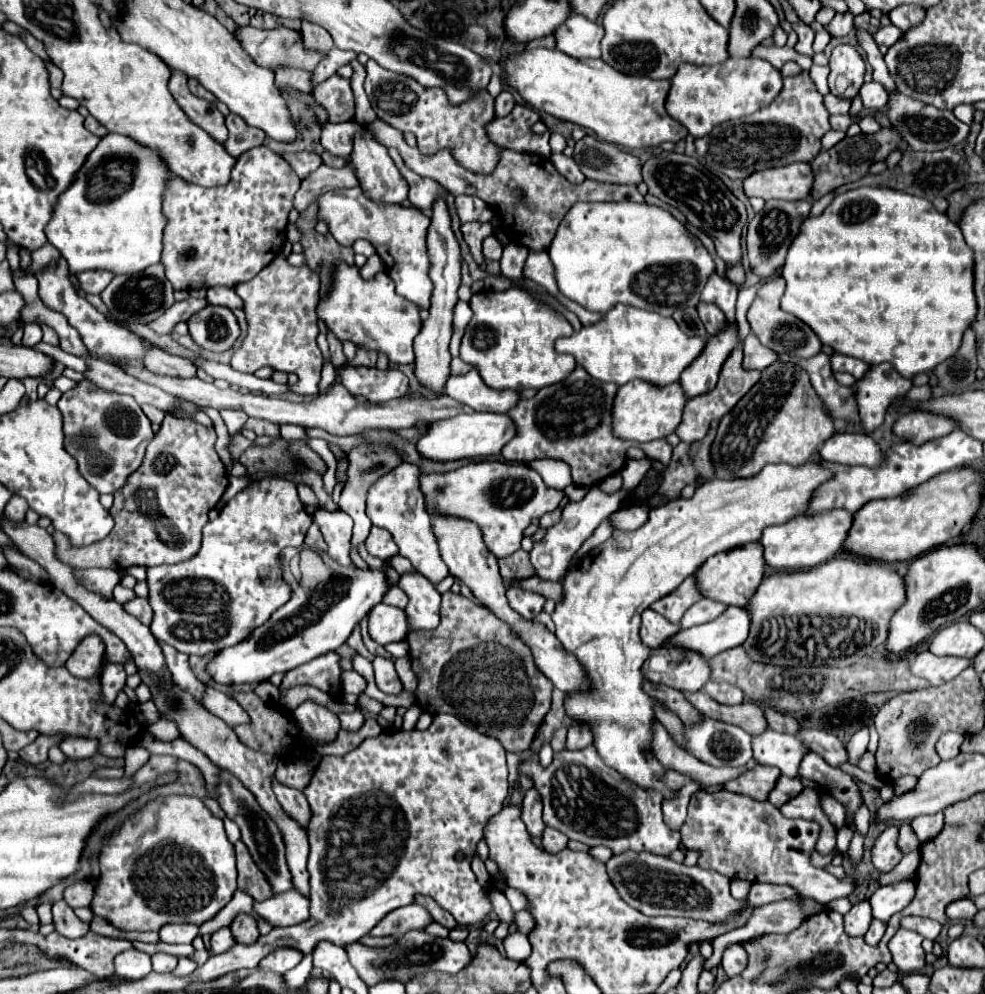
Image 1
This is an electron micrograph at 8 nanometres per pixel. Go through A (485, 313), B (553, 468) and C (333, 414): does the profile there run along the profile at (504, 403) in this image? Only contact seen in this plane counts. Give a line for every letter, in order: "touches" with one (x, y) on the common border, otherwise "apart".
A: touches (489, 386)
B: apart
C: touches (460, 402)

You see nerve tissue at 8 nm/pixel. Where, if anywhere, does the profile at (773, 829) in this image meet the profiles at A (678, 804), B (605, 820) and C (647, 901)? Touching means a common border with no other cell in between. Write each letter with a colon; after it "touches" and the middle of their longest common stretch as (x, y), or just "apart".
A: touches (687, 807)
B: touches (680, 838)
C: touches (713, 871)

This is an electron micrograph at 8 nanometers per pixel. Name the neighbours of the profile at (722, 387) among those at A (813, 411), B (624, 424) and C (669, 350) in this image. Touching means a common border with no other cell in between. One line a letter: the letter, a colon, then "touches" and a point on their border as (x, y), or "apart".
A: touches (741, 398)
B: touches (681, 415)
C: apart

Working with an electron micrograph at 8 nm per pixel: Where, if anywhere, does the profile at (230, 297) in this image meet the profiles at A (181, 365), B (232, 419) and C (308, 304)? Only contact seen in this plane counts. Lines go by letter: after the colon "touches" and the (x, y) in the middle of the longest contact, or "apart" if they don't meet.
A: apart
B: apart
C: touches (239, 296)

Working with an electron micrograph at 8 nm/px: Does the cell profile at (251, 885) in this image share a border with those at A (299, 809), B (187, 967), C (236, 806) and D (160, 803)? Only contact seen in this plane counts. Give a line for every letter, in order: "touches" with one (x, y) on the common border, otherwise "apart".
A: apart
B: apart
C: touches (257, 865)
D: touches (235, 865)

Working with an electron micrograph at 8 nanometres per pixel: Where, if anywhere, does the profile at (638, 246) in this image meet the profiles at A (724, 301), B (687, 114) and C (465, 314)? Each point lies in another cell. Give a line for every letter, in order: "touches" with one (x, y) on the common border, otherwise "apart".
A: touches (705, 286)
B: apart
C: apart

